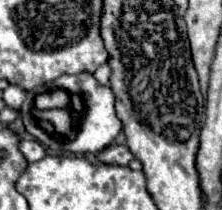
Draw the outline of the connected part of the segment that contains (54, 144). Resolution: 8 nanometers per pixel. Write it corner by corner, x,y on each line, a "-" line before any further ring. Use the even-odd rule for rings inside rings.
82,72
82,74
64,74
60,78
56,78
54,82
48,84
48,88
62,88
70,94
80,94
84,96
84,104
86,104
86,112
84,112
84,118
80,120
80,128
76,132
76,136
72,140
54,140
54,136
50,136
48,132
44,132
40,126
32,126
32,106
34,106
34,92
28,94
24,106
22,106
22,120
24,120
24,126
26,130
46,148
52,148
52,150
62,150
62,152
78,152
78,154
86,154
86,152
100,152
104,148
108,148
112,144
112,140
118,136
118,132
122,130
122,122
120,118
116,116
116,110
114,110
114,104
116,104
116,98
114,98
114,92
110,86
102,86
90,72

